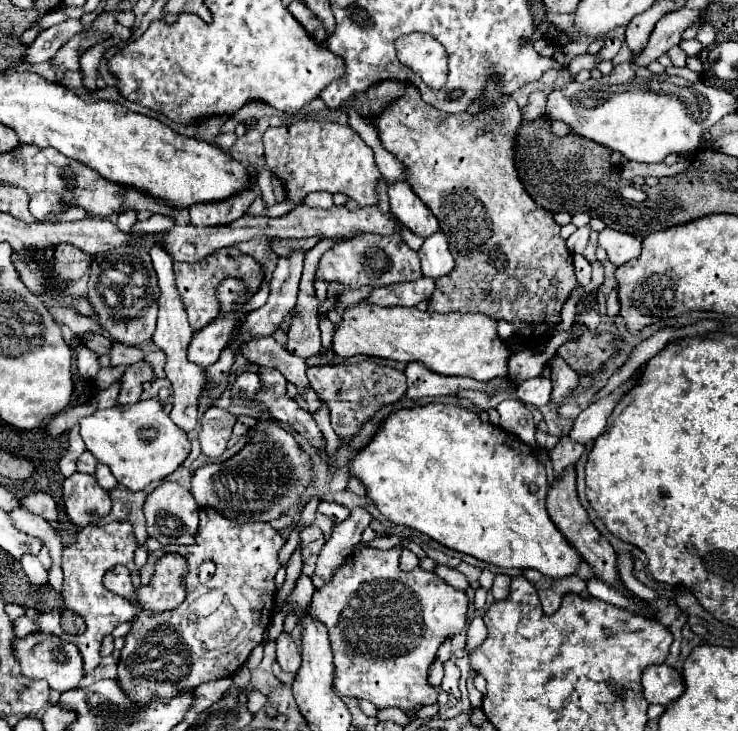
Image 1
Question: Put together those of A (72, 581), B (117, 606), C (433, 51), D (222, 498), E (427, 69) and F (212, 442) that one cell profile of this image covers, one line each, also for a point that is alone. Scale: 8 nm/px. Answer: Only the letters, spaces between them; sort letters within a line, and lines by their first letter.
A B
C E
D
F

